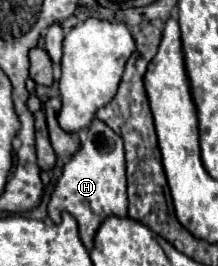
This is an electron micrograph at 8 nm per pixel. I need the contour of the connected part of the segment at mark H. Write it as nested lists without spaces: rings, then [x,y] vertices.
[[[94,118],[92,124],[80,130],[78,134],[80,134],[80,148],[62,168],[62,174],[50,194],[48,216],[58,224],[60,214],[70,212],[78,222],[82,244],[86,246],[86,250],[92,250],[98,226],[108,216],[126,216],[128,210],[124,146],[122,138],[98,118]]]

